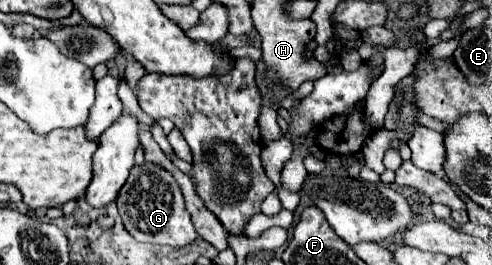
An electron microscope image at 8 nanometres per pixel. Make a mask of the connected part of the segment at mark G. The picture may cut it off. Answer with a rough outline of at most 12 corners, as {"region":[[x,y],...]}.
{"region":[[142,164],[116,198],[138,242],[198,236],[170,172]]}

